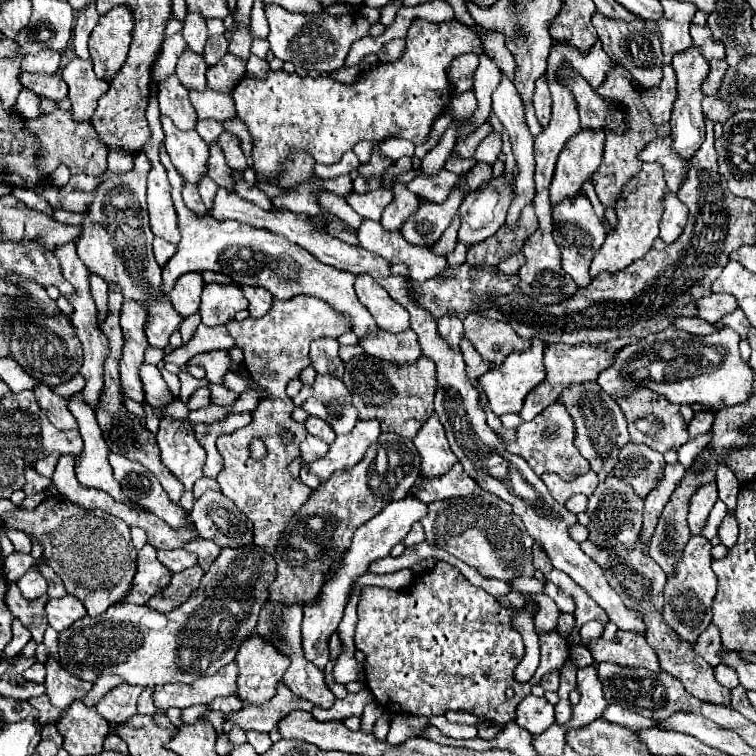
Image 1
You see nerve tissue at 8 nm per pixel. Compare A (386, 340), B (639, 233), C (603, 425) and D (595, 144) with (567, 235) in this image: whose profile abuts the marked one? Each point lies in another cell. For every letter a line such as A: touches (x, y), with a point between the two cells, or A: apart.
A: apart
B: touches (594, 254)
C: apart
D: touches (566, 198)

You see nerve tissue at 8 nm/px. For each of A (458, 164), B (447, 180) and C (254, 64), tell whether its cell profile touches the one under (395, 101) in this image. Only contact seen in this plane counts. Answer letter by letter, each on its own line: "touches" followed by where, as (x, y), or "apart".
A: apart
B: apart
C: touches (257, 75)

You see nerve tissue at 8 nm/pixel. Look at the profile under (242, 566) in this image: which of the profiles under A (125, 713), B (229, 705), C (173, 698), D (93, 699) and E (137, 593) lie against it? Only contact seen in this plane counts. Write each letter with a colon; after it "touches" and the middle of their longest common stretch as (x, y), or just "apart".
A: touches (134, 684)
B: apart
C: touches (193, 681)
D: touches (108, 674)
E: touches (131, 603)

